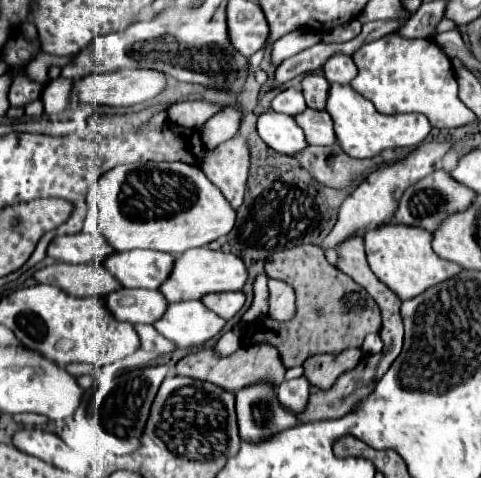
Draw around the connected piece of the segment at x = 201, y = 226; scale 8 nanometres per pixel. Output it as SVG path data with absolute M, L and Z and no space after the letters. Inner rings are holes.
M136 162L106 172L88 192L88 204L98 206L100 232L116 252L150 248L182 254L226 236L236 224L236 210L206 174L184 162Z

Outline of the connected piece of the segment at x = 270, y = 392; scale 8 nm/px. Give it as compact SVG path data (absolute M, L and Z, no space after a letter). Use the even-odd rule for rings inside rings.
M258 382L242 388L236 394L236 412L240 438L250 444L268 440L268 436L298 424L296 414L280 404L272 382Z

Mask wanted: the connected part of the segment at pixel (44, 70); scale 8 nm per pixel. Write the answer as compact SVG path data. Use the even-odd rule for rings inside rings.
M40 52L24 68L24 73L40 84L46 84L48 70L52 65L64 67L72 61L72 57L57 57Z

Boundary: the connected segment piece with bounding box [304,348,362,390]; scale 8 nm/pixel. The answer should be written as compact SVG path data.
M348 348L338 356L332 354L316 354L310 356L304 362L304 376L310 380L312 386L318 386L320 390L330 390L334 386L334 380L342 376L342 372L354 370L358 366L362 352L358 348Z

